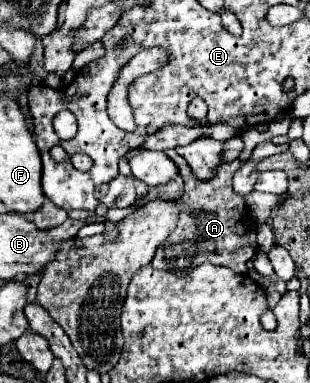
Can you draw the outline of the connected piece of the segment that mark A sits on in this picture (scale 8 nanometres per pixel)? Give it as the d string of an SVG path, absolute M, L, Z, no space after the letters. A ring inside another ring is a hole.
M267 141L258 145L246 161L234 160L222 163L220 170L216 172L216 178L208 182L200 182L194 178L192 170L188 170L188 164L184 158L180 158L174 150L168 150L166 156L174 160L178 166L180 176L184 178L184 194L178 204L178 222L172 234L158 246L152 266L158 270L166 270L172 274L188 274L188 270L194 270L202 262L226 266L230 270L236 270L238 274L246 274L246 262L256 254L256 228L252 228L252 220L246 208L246 202L242 196L236 196L232 190L232 174L242 166L244 162L258 162L264 158L281 154L288 149L288 143L275 145Z

